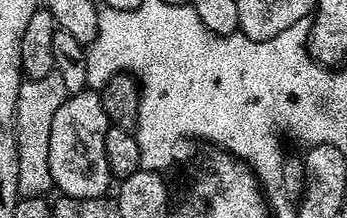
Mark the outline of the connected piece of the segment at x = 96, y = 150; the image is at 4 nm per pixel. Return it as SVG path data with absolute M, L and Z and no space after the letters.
M96 90L69 95L51 121L51 177L54 188L72 199L99 199L110 194L111 176L103 141L111 124Z

